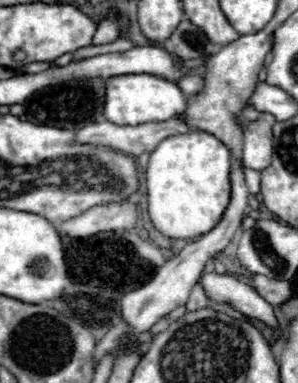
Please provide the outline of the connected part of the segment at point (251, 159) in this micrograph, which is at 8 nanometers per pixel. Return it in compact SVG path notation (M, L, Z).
M262 114L254 124L244 128L244 148L242 148L242 162L248 168L264 170L272 162L272 126L274 116Z

